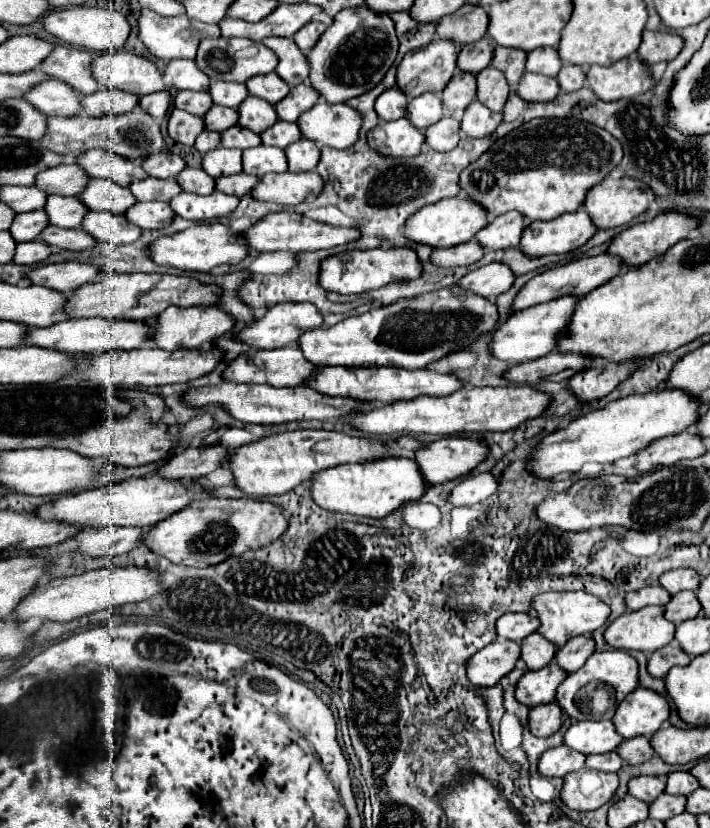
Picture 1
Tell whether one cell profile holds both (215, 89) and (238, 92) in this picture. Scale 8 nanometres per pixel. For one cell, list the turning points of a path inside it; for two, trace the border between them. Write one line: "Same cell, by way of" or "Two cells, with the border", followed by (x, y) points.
Same cell, by way of (224, 101)

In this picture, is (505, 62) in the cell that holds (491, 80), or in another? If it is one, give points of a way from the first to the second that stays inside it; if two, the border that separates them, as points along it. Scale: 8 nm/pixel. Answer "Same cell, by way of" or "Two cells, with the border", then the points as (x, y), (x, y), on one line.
Two cells, with the border (491, 65), (494, 68), (497, 68), (497, 71), (504, 73), (504, 78), (506, 79), (506, 82), (509, 84), (509, 87), (512, 90)

